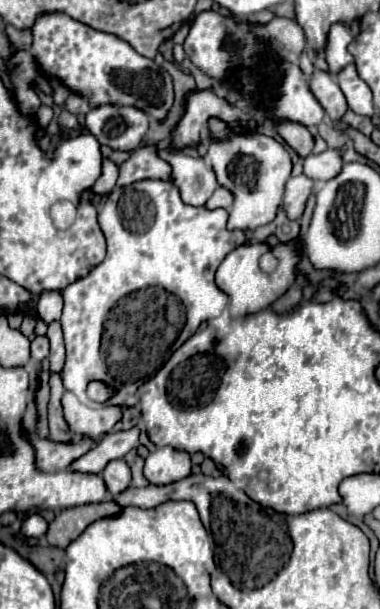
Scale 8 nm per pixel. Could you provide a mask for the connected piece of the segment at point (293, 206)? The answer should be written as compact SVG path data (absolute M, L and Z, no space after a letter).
M298 175L298 177L288 179L286 193L284 193L284 209L288 213L288 219L292 219L292 221L300 219L312 189L314 189L314 181L306 175Z

